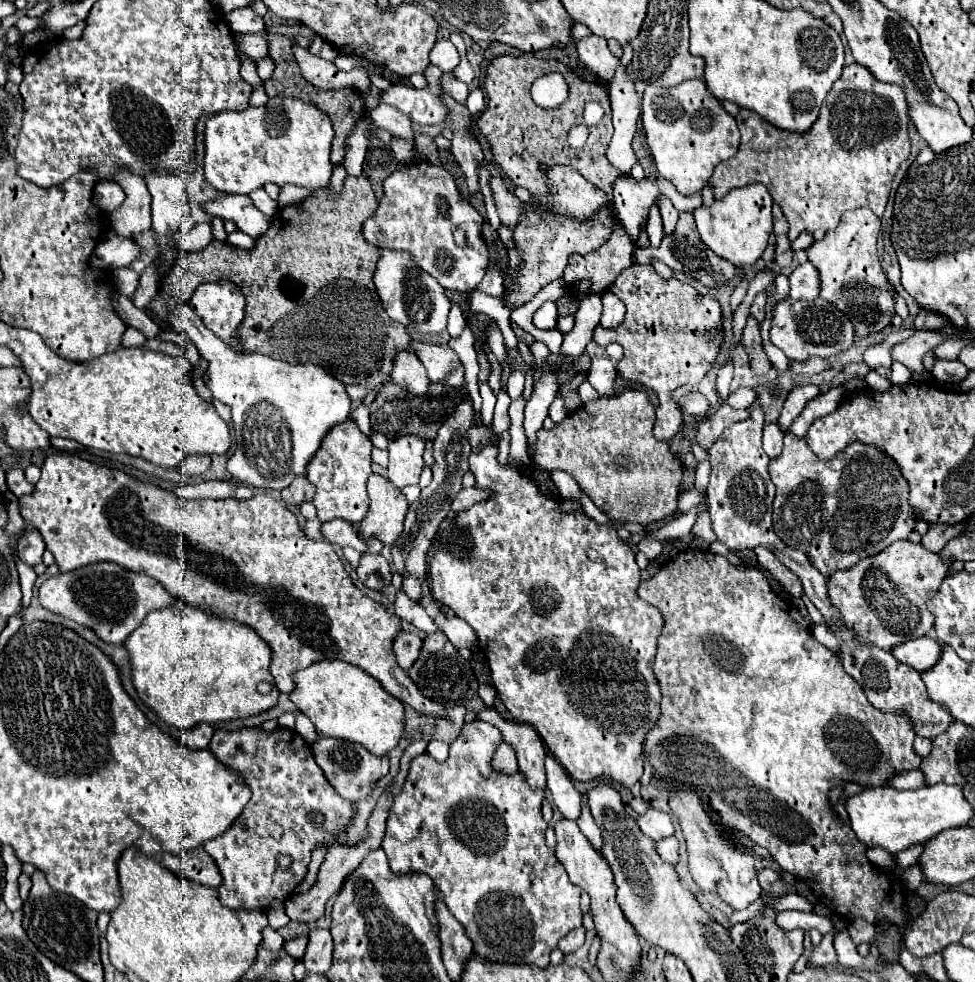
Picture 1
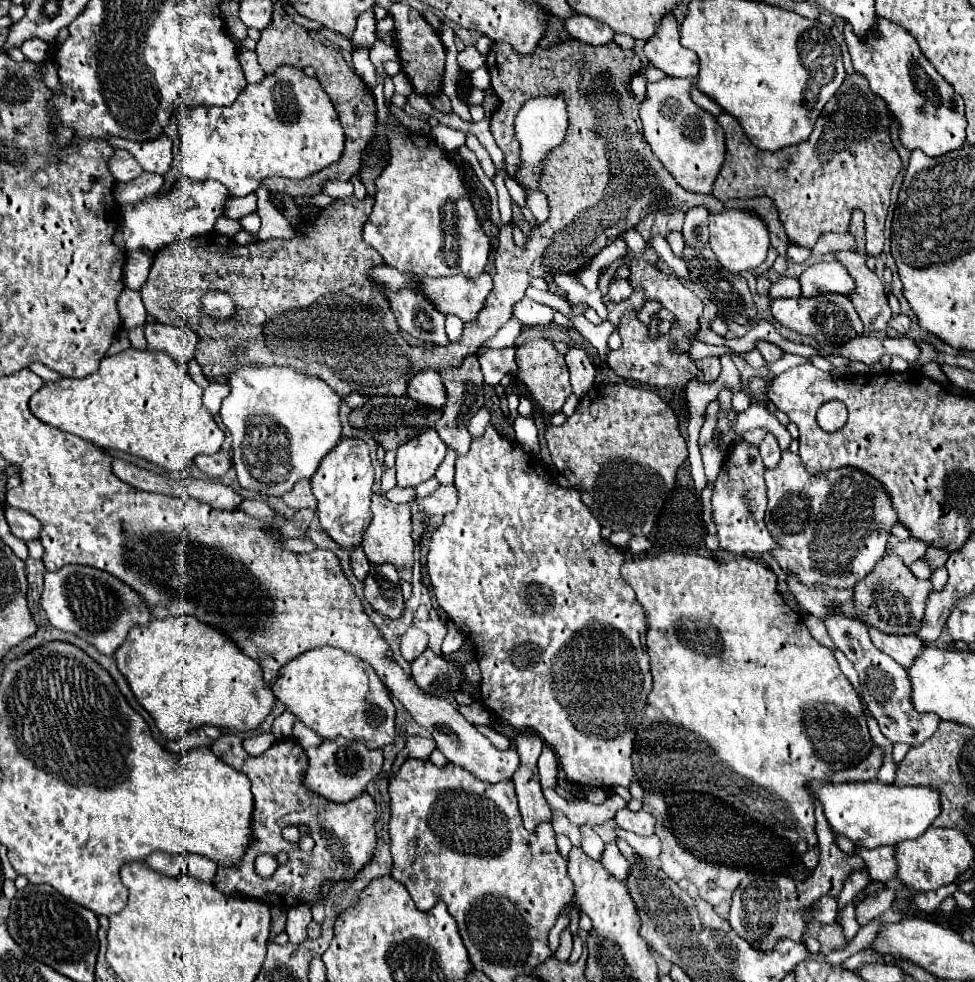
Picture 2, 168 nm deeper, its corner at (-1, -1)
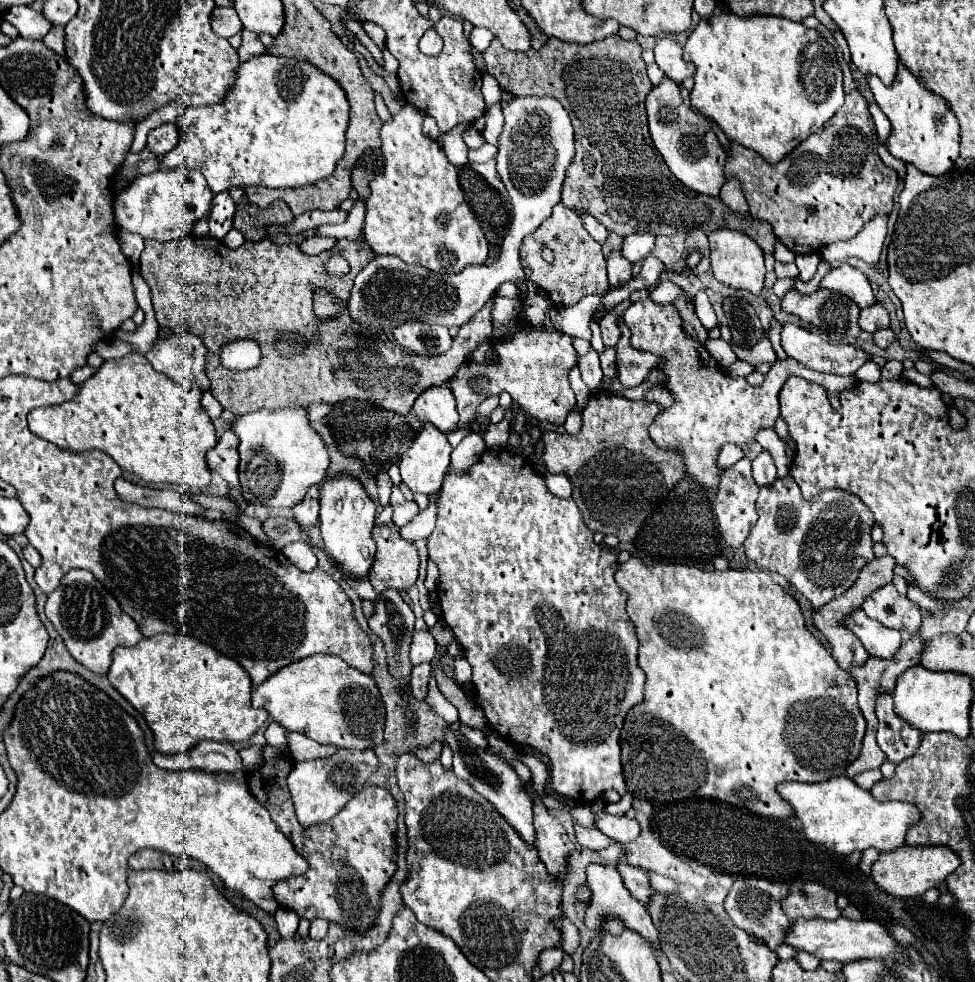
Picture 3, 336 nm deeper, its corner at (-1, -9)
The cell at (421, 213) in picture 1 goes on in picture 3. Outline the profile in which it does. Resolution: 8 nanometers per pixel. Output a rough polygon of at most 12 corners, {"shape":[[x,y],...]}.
{"shape":[[425,113],[383,123],[363,235],[435,273],[489,243]]}

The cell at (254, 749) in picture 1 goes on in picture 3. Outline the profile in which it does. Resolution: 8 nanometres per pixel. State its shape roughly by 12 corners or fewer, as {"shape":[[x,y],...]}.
{"shape":[[289,757],[247,773],[309,865],[281,907],[373,925],[395,865],[395,799],[365,785],[327,823],[295,817]]}

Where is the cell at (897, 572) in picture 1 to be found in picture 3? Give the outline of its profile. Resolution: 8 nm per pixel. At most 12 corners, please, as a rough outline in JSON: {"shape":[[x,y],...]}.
{"shape":[[893,583],[869,595],[867,617],[905,633],[921,627],[919,605]]}

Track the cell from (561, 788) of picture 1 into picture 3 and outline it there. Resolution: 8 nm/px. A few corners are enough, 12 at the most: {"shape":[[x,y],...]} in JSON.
{"shape":[[587,865],[593,905],[584,923],[598,930],[617,917],[659,951],[651,917],[623,887],[615,867]]}

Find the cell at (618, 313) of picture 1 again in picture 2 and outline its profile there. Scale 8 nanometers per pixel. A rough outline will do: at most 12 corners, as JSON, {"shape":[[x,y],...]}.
{"shape":[[611,277],[610,299],[619,303],[633,291],[629,279]]}

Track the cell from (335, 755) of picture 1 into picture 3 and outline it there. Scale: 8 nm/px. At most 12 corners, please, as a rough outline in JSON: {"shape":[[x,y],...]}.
{"shape":[[339,749],[295,763],[287,777],[297,821],[333,819],[379,767]]}

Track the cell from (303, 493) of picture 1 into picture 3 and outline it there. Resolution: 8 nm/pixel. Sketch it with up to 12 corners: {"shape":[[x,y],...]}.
{"shape":[[309,487],[299,505],[293,507],[293,517],[301,527],[317,523],[319,489]]}

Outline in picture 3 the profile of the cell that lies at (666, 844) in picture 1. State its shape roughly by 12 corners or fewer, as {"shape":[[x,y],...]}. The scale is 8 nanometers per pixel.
{"shape":[[575,825],[577,841],[587,849],[609,847],[599,829]]}

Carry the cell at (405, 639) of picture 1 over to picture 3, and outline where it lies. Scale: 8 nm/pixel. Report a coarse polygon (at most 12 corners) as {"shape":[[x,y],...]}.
{"shape":[[413,631],[411,665],[431,663],[435,639],[429,631]]}

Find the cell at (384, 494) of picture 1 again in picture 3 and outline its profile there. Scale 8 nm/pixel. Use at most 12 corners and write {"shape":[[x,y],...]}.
{"shape":[[375,525],[369,583],[377,593],[415,585],[417,547],[399,527]]}

